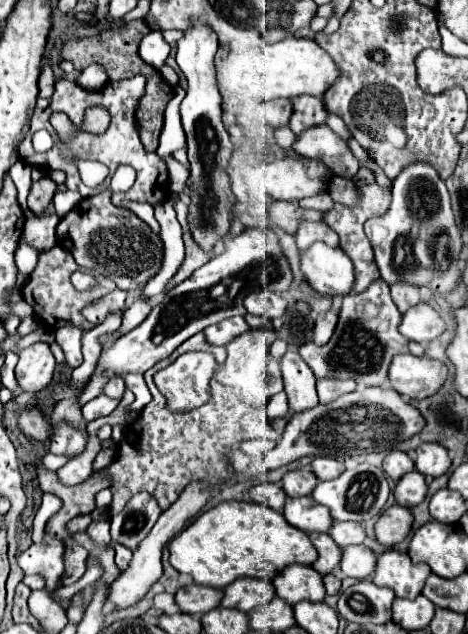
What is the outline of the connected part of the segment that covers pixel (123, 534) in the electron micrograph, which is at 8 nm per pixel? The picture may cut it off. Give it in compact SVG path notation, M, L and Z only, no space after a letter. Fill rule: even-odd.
M136 493L128 505L110 519L112 525L112 541L122 543L128 549L136 549L138 543L148 535L152 525L158 521L162 509L154 495Z

